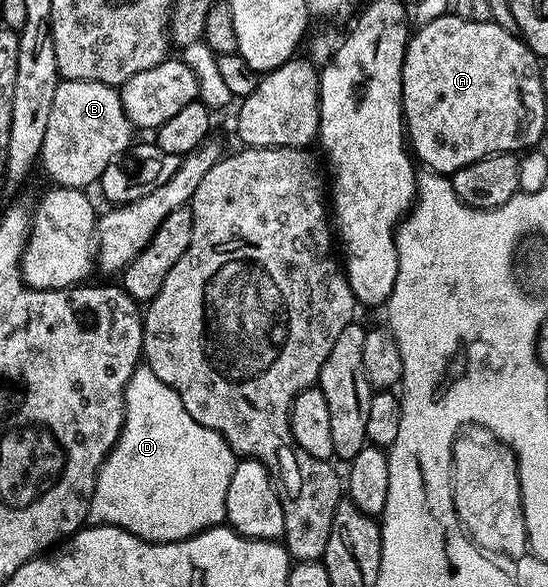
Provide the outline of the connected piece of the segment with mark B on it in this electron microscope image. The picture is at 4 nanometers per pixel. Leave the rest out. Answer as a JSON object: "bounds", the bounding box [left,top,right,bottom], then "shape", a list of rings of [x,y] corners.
{"bounds":[40,80,135,190],"shape":[[[88,80],[59,81],[56,96],[52,99],[52,109],[48,115],[48,128],[44,132],[44,144],[40,155],[40,170],[43,170],[54,186],[67,186],[73,190],[90,188],[102,177],[104,168],[115,160],[121,159],[121,154],[131,149],[135,141],[135,127],[130,125],[128,116],[124,112],[122,95],[117,89],[103,82],[89,82]]]}

